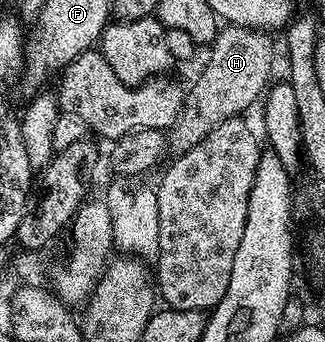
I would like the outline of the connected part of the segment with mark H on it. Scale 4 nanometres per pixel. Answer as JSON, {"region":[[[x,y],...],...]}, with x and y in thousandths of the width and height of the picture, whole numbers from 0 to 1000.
{"region":[[[689,76],[668,91],[646,132],[652,155],[615,211],[615,225],[572,269],[566,310],[542,354],[511,386],[511,433],[551,450],[609,427],[646,380],[658,380],[695,345],[748,342],[775,301],[797,295],[828,254],[825,219],[837,211],[837,117],[822,91],[797,82]]]}

